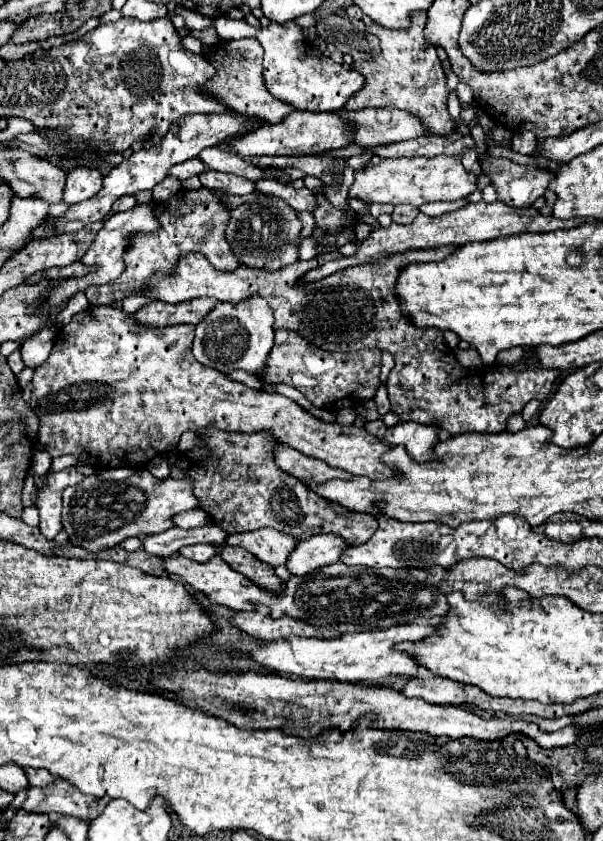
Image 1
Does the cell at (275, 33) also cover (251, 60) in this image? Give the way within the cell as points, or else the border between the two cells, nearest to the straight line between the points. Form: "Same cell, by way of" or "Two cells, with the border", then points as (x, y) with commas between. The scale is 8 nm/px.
Two cells, with the border (221, 41), (231, 41), (244, 37), (256, 38), (264, 50), (262, 65), (266, 89), (275, 98), (293, 106), (294, 109)

